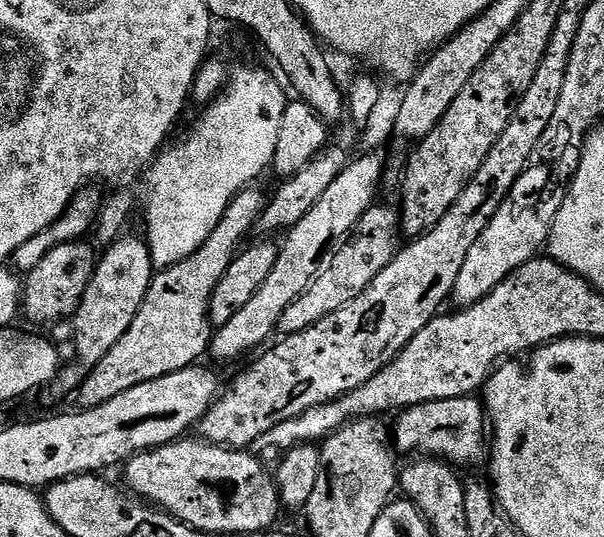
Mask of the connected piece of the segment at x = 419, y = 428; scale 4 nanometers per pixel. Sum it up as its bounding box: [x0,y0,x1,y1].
[391,396,487,464]

